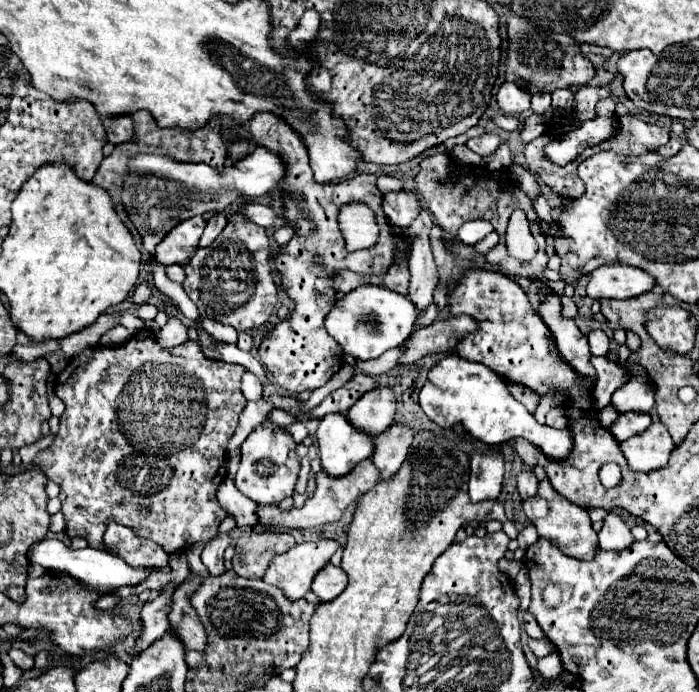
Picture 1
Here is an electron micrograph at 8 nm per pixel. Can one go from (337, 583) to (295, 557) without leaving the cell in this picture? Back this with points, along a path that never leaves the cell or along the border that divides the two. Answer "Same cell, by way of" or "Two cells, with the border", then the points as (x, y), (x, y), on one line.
Two cells, with the border (311, 591), (312, 582), (316, 574), (326, 564), (330, 563)

